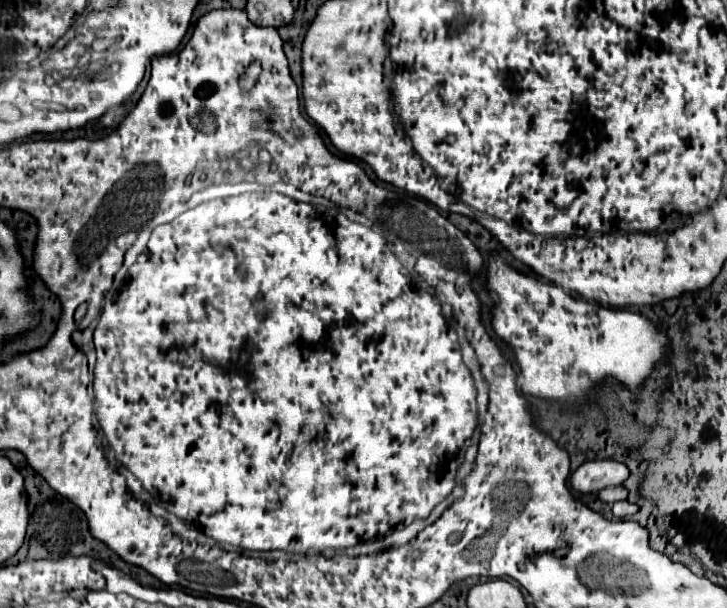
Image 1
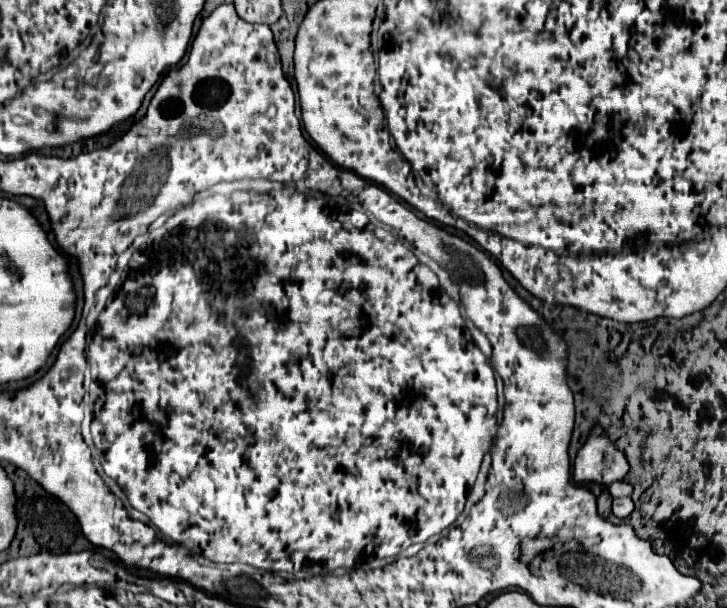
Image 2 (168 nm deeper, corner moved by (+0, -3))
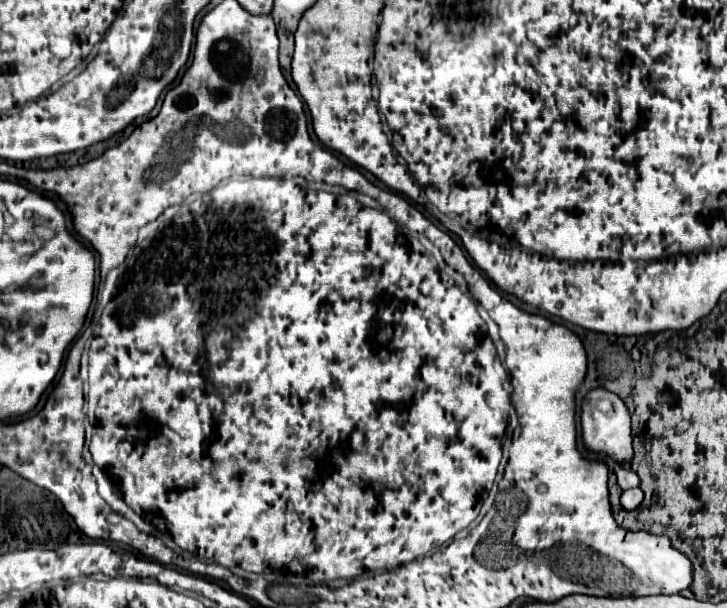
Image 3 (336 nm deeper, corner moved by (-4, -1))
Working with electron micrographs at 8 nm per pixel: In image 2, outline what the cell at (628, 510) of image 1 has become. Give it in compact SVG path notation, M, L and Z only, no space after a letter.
M631 498L613 500L613 514L617 518L627 518L631 512L633 512L633 500Z

